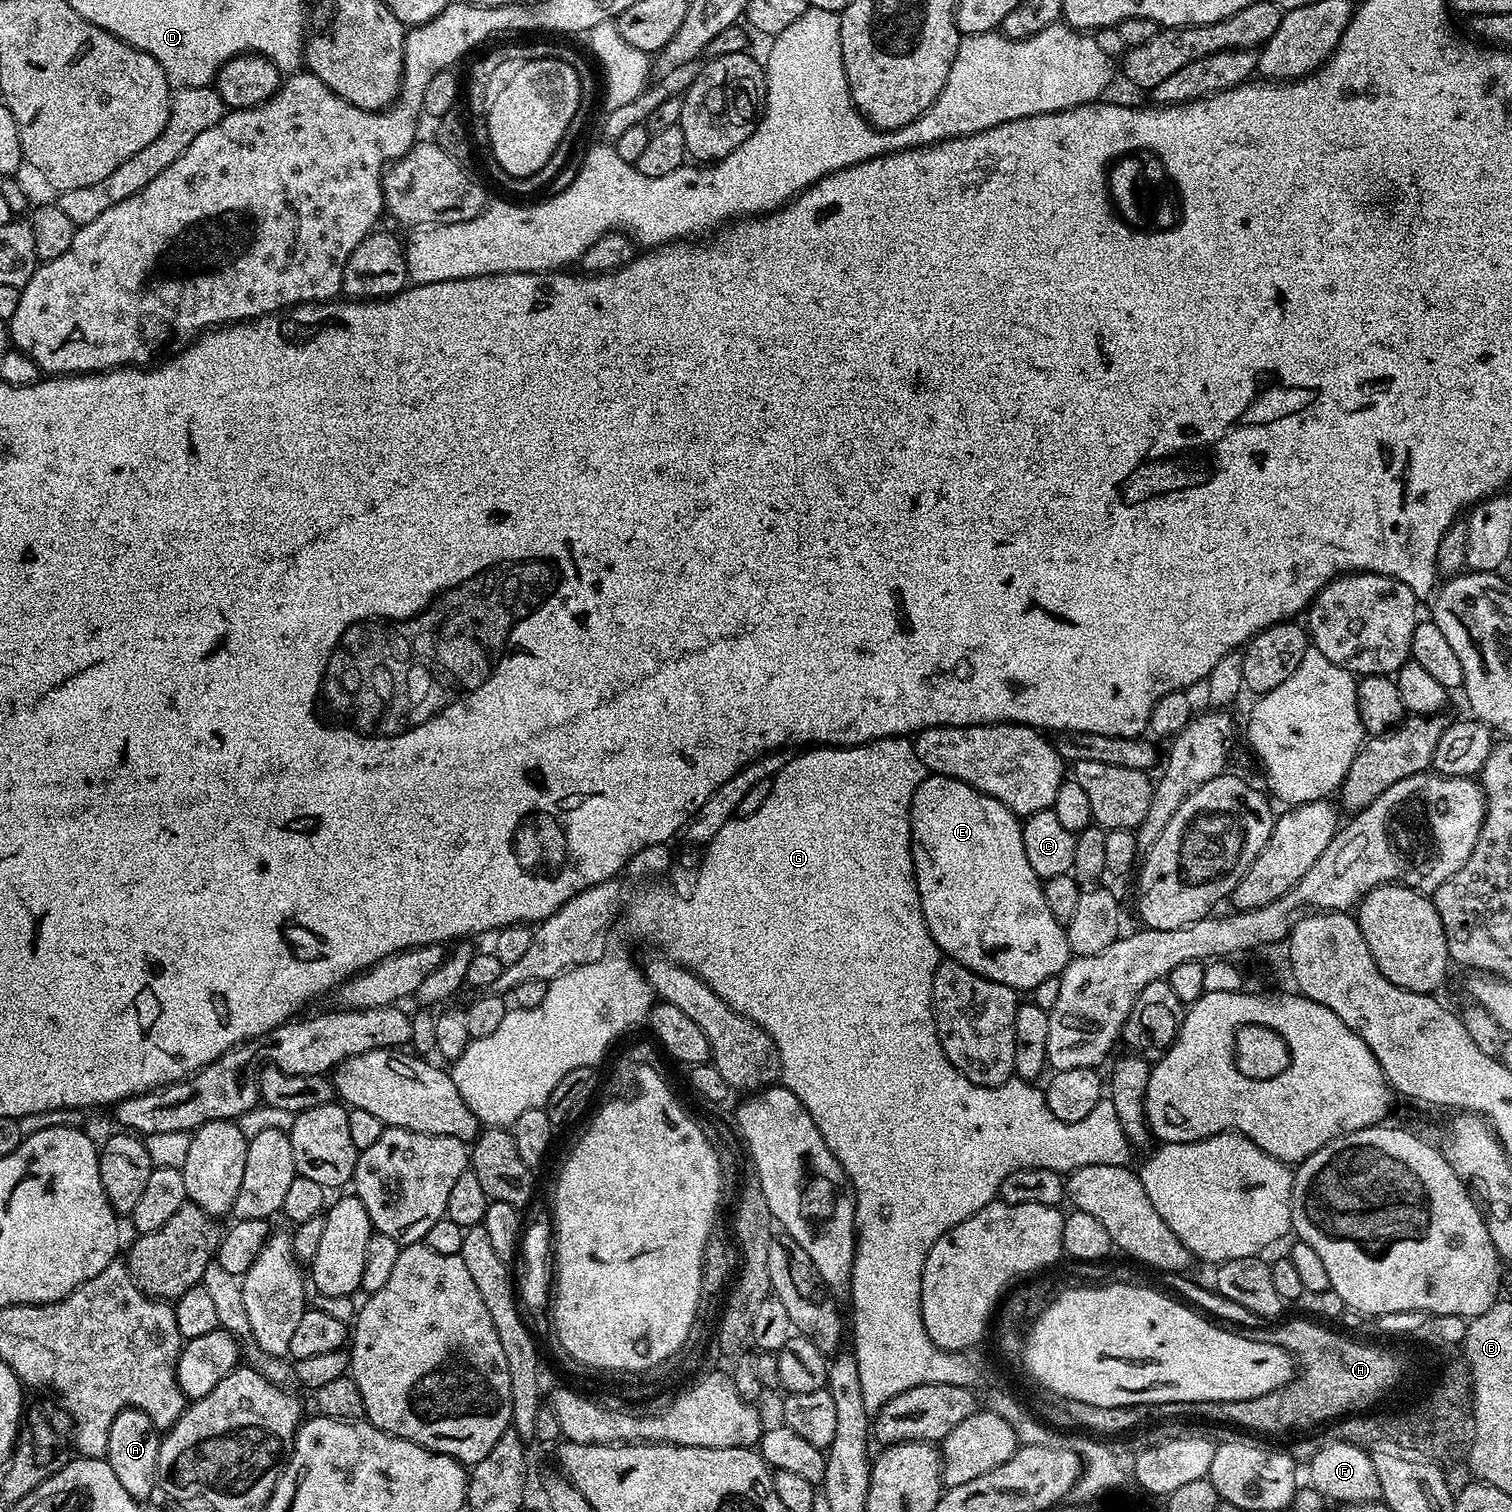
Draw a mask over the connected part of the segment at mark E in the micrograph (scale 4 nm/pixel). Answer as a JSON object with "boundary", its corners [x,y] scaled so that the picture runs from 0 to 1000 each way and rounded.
{"boundary":[[[614,512],[607,520],[607,522],[604,522],[604,528],[602,533],[602,546],[603,547],[603,572],[606,579],[607,591],[610,597],[610,604],[612,607],[614,618],[616,618],[618,623],[626,634],[633,635],[636,640],[641,640],[649,647],[663,649],[673,655],[677,655],[677,653],[682,655],[684,652],[687,652],[687,649],[700,646],[704,642],[704,640],[708,634],[706,617],[704,612],[700,611],[697,607],[697,604],[694,604],[694,599],[692,599],[690,584],[684,578],[684,575],[679,567],[679,561],[676,557],[676,545],[672,538],[669,537],[663,530],[660,530],[660,528],[655,528],[655,525],[649,525],[639,517],[632,516],[628,513]]]}

